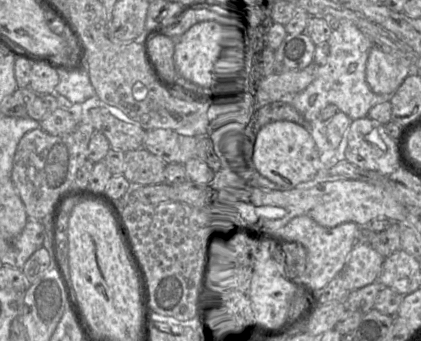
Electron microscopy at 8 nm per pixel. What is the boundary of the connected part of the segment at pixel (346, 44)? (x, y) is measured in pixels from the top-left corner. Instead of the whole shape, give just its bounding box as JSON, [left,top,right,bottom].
[274,22,389,123]

